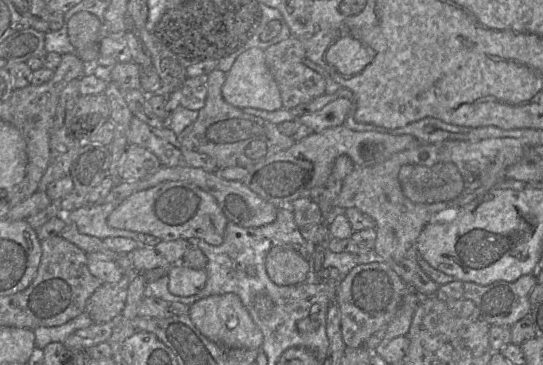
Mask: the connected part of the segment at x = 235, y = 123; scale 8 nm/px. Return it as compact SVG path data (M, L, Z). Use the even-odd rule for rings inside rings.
M217 68L207 75L205 105L198 111L197 119L177 135L181 145L207 154L216 162L218 169L223 169L232 166L254 166L296 143L282 134L277 125L227 103L222 97L225 78L226 73Z

